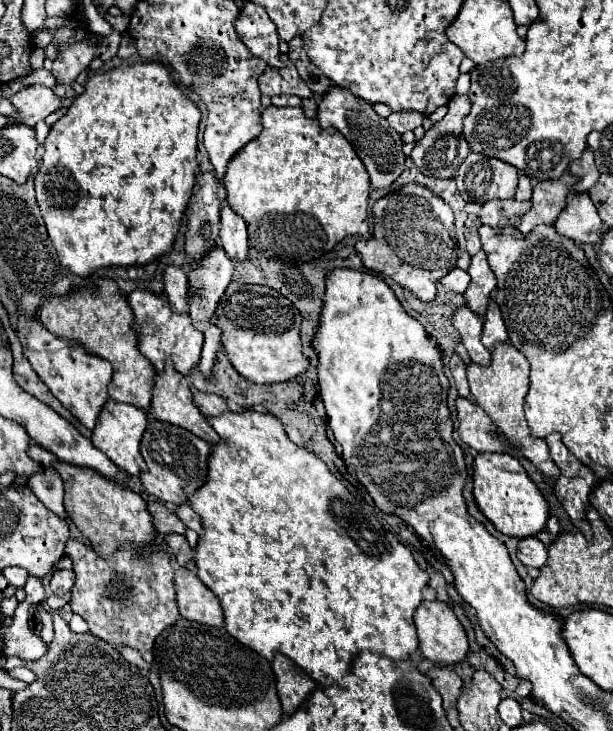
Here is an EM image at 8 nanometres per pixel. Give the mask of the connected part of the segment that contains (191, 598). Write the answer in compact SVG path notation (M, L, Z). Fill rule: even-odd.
M179 567L175 571L175 591L181 617L211 627L223 627L219 599L199 581L191 569Z

